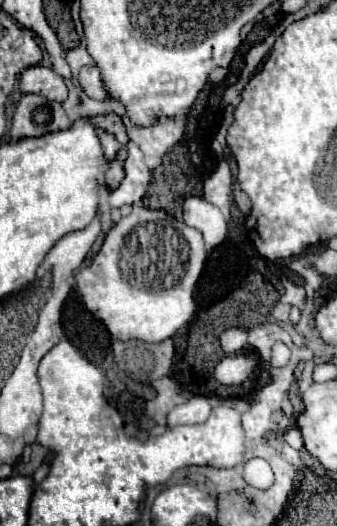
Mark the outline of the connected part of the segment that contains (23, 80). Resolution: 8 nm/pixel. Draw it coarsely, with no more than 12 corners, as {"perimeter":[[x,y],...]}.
{"perimeter":[[30,66],[20,74],[24,94],[64,102],[68,88],[52,68]]}

